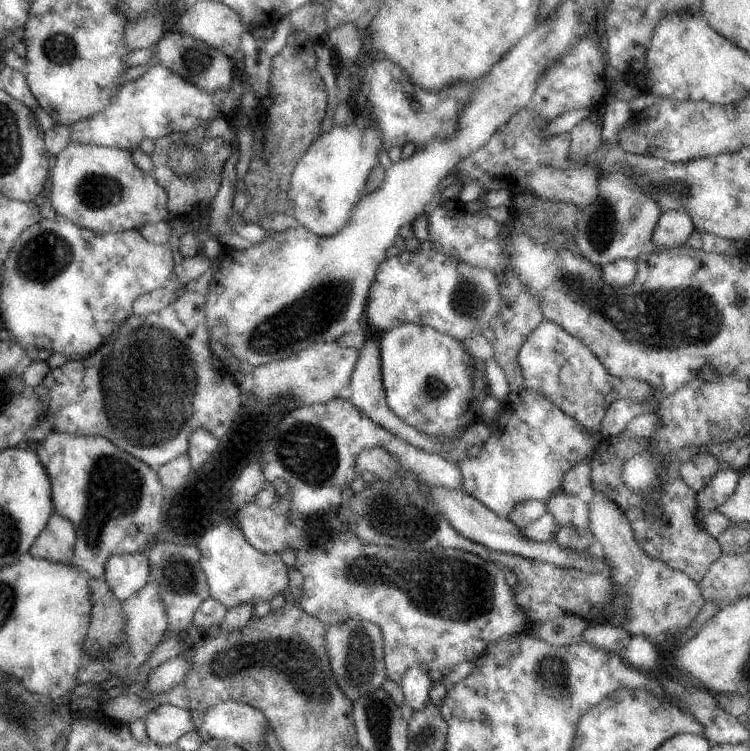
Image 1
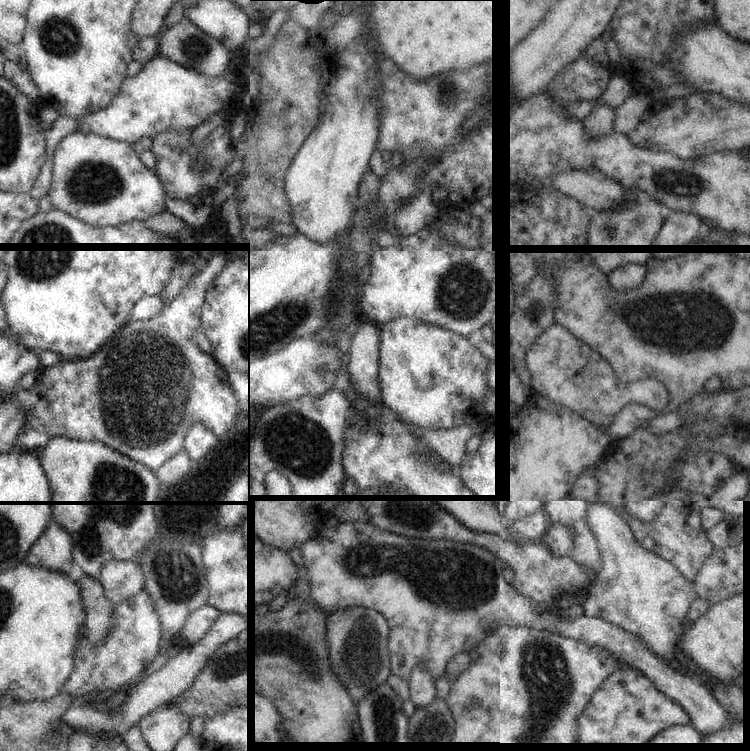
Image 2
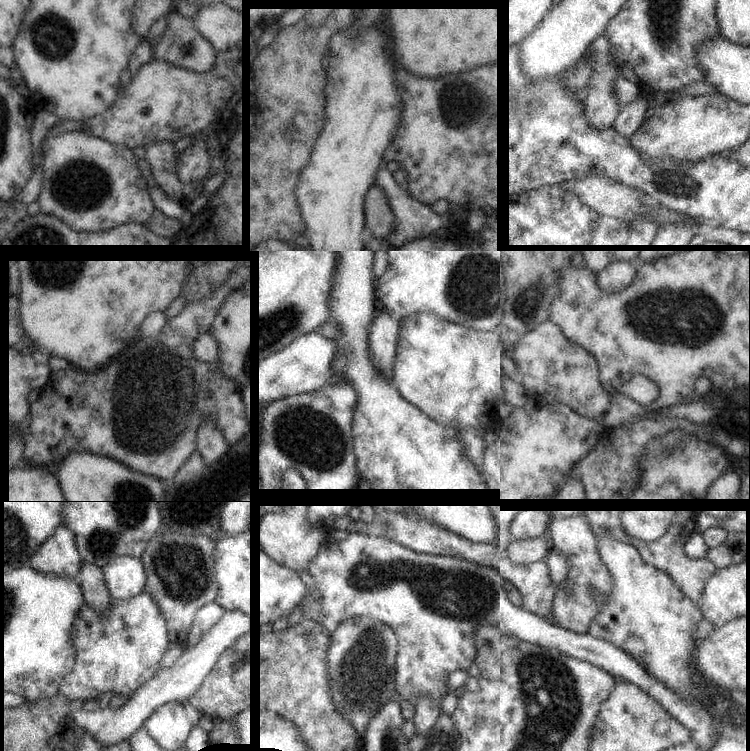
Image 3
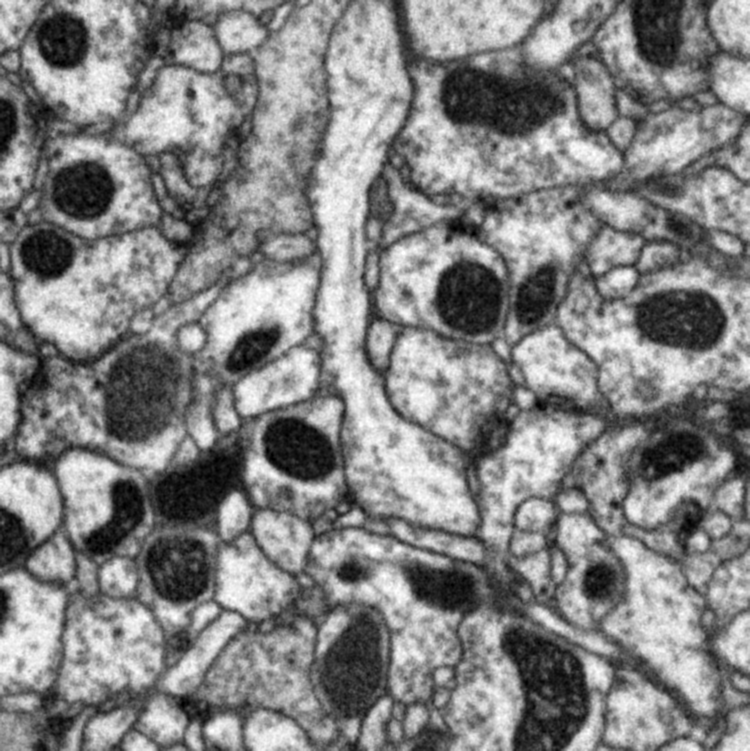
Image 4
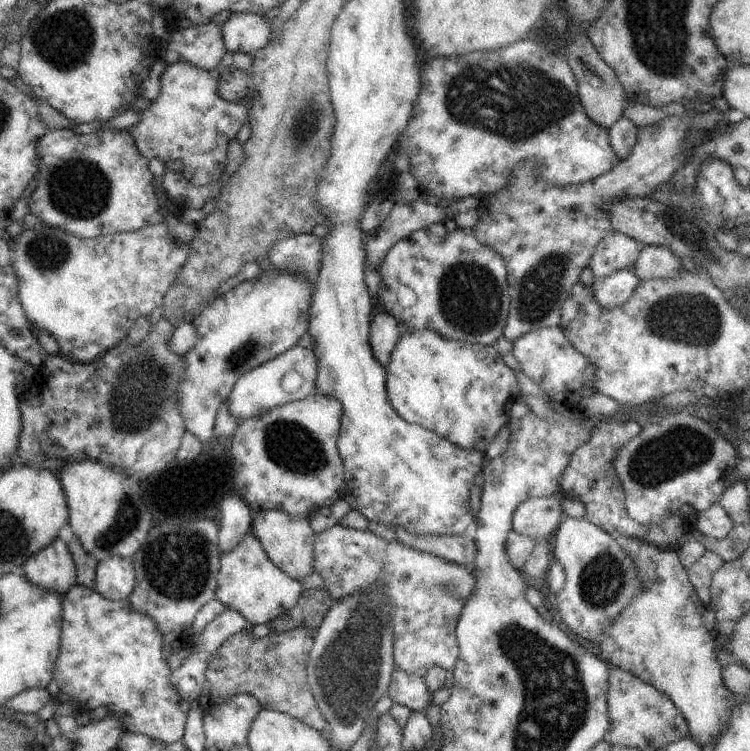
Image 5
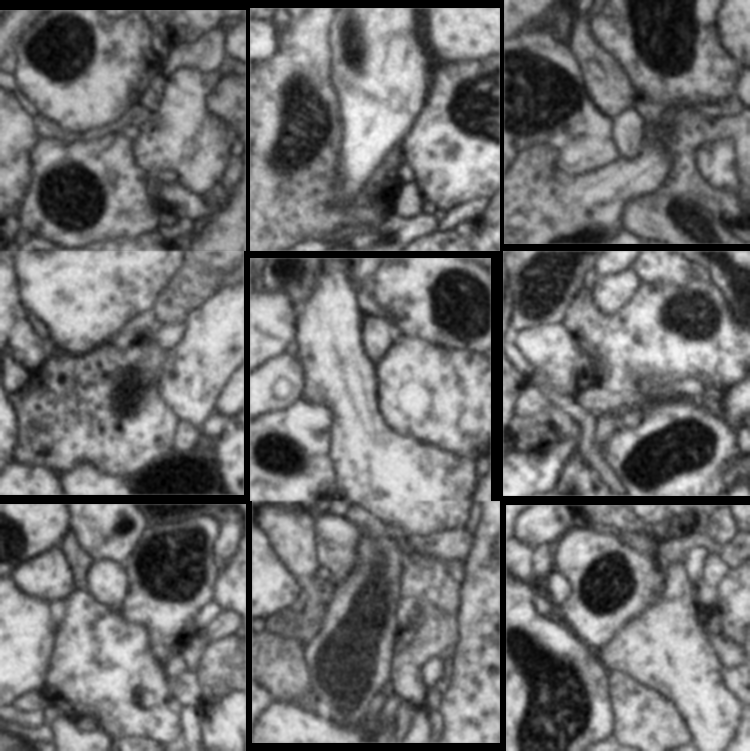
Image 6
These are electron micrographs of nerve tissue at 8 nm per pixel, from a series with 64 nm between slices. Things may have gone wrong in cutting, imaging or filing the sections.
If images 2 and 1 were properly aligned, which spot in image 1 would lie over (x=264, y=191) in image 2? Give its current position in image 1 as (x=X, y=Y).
(x=273, y=191)

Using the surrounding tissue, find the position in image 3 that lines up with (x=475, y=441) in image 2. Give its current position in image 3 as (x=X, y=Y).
(x=489, y=435)

